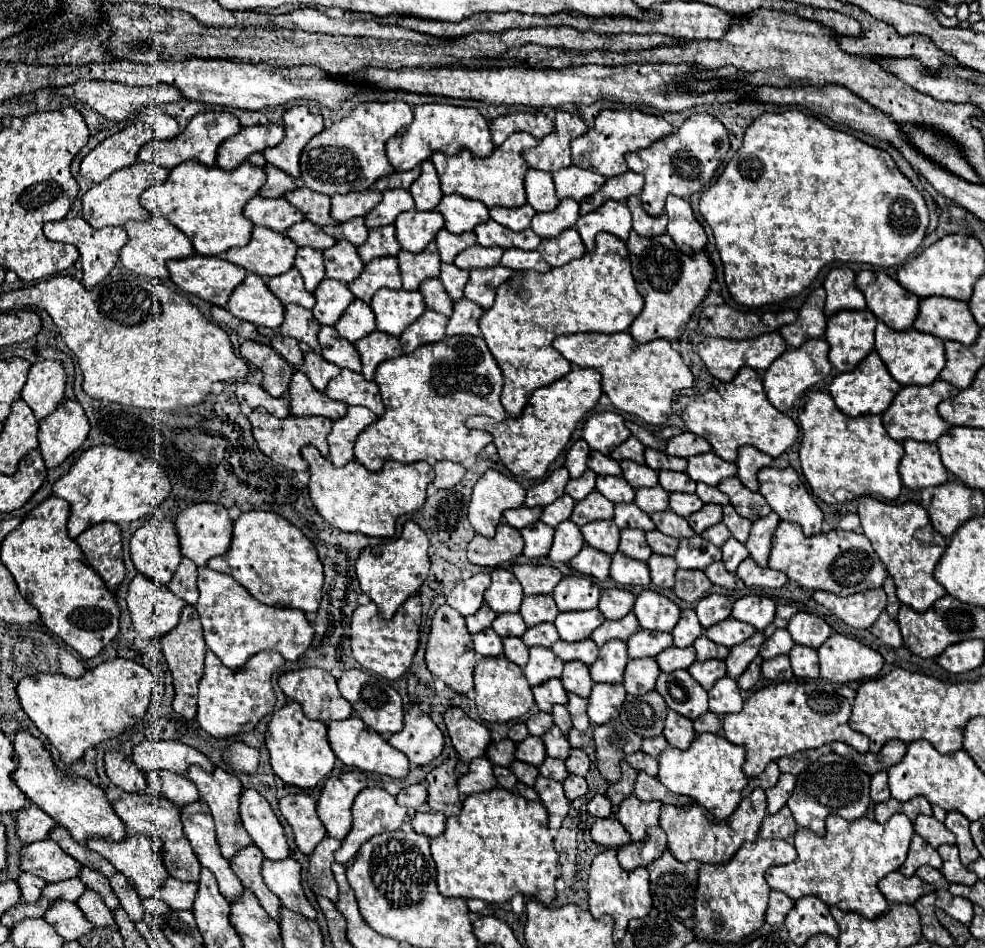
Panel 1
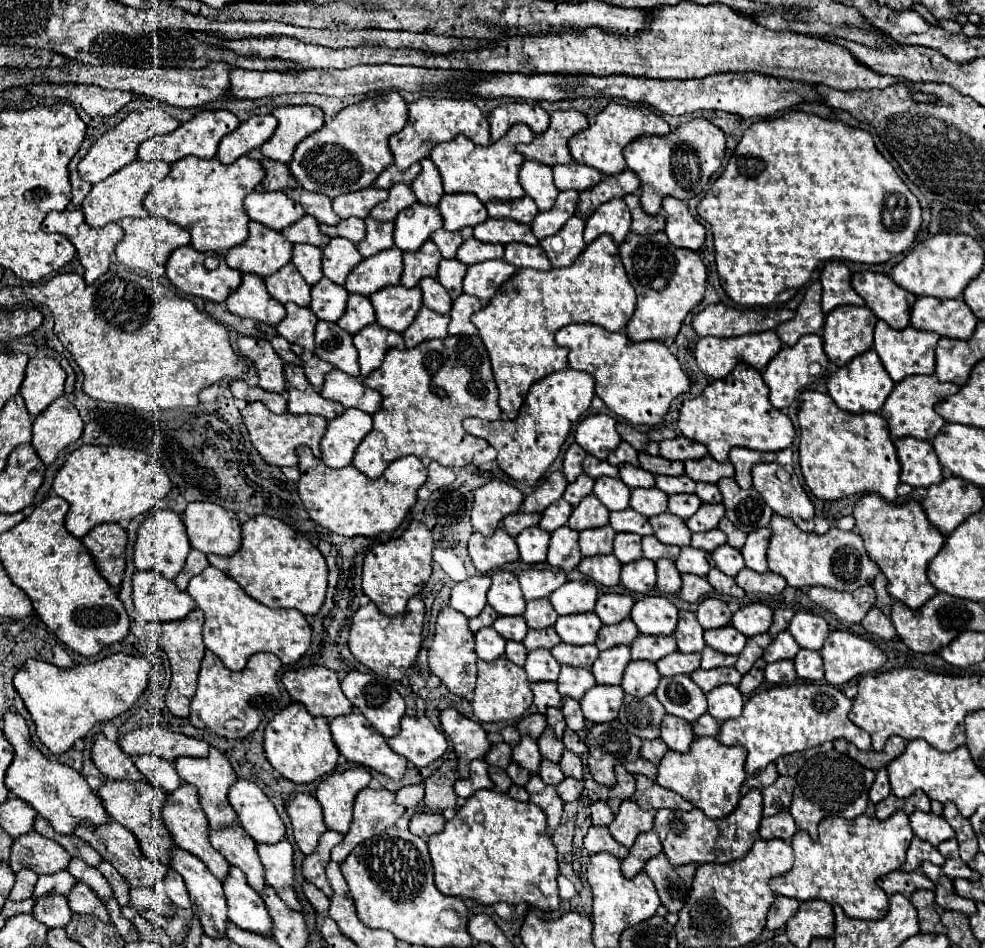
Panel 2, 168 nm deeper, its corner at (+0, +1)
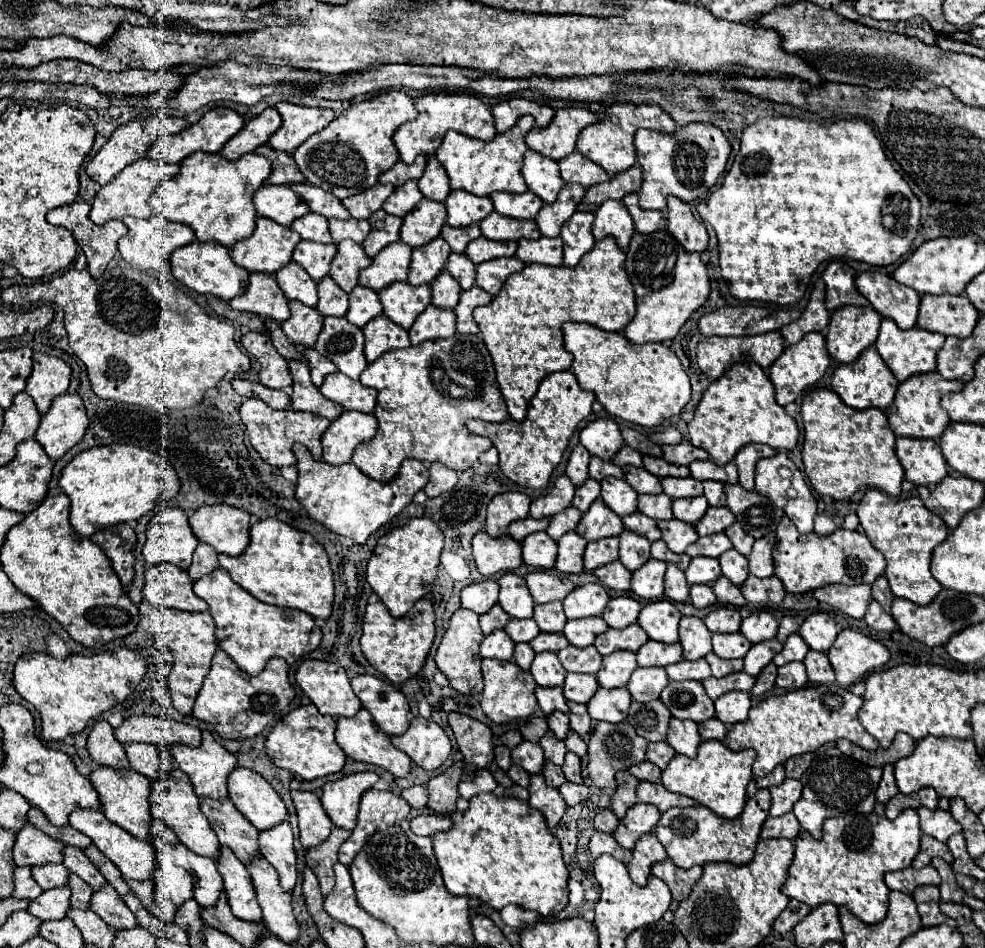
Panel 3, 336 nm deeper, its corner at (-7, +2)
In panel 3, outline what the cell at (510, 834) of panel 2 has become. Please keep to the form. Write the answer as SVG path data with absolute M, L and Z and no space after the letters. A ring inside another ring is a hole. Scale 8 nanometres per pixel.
M480 793L478 797L470 799L470 807L464 813L462 821L452 825L452 829L446 833L436 833L432 837L432 843L434 855L444 877L444 887L452 895L480 897L496 911L506 905L520 905L522 909L532 909L546 917L568 893L568 869L562 861L558 839L548 831L542 813L538 813L520 799L496 797L494 793Z

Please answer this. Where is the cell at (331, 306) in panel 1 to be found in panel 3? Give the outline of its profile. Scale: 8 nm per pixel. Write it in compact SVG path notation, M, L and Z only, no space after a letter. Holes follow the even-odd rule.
M324 277L318 281L318 311L324 317L344 317L348 311L348 295L332 281L332 277Z

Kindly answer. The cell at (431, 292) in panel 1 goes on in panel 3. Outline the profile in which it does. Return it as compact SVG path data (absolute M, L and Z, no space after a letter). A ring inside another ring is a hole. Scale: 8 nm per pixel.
M442 271L432 283L432 305L434 307L442 307L442 309L454 309L458 305L458 297L460 297L460 285L458 281L454 281L454 277L450 277L448 271Z

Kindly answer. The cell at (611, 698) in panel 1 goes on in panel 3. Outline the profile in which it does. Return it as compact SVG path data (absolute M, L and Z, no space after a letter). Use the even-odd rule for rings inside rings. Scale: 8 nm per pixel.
M598 689L588 703L588 713L594 721L622 723L628 717L632 697L628 689Z

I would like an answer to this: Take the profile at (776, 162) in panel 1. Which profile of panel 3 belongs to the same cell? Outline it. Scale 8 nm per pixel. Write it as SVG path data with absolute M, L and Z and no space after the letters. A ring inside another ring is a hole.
M766 117L748 125L724 183L706 199L706 209L698 209L716 231L720 271L732 297L793 305L802 299L808 279L824 261L844 257L886 267L902 259L918 233L920 201L884 153L874 129L864 119L818 125L796 117Z

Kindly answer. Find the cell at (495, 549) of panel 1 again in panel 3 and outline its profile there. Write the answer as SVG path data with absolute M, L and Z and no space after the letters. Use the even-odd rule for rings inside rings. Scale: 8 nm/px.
M476 533L472 539L476 567L484 577L492 577L500 571L514 571L522 565L522 547L512 537L490 537L488 533Z

